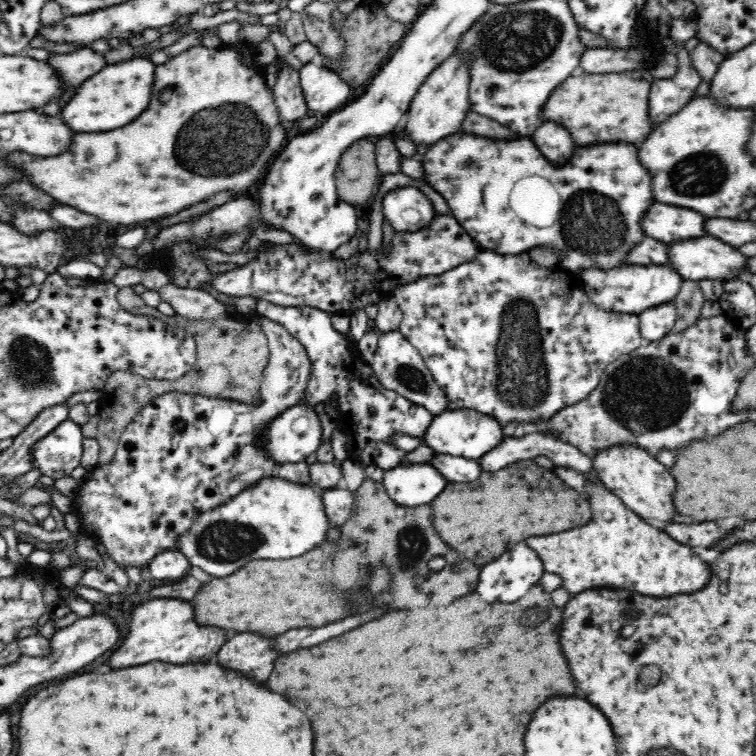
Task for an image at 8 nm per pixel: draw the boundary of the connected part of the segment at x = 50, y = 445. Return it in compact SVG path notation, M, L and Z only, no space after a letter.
M65 420L56 426L46 438L34 444L34 467L38 467L42 475L49 474L54 478L69 476L70 471L80 465L81 454L84 446L84 436L81 426L73 420Z

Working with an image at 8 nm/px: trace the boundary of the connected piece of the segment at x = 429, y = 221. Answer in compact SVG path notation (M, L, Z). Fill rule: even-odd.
M410 185L389 190L382 197L381 211L386 222L399 232L428 229L439 218L426 193Z

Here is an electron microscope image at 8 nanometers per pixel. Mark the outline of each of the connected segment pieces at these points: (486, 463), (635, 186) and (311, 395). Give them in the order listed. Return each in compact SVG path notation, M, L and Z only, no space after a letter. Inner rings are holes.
M529 430L521 439L510 439L505 436L504 440L496 446L496 450L481 456L482 468L498 470L504 468L506 464L532 459L538 454L550 458L556 467L573 468L583 475L594 477L592 457L556 438L553 434L540 434Z
M458 132L430 145L421 163L422 176L426 177L426 182L446 199L453 217L484 250L518 256L536 246L546 246L556 253L556 270L571 271L577 276L584 270L608 270L624 266L624 258L630 254L630 250L646 238L642 220L650 206L655 203L652 198L652 175L648 172L648 167L640 161L638 146L631 143L604 142L592 146L577 146L568 161L556 164L540 153L532 136L519 135L508 140ZM464 161L473 165L464 169ZM532 176L540 176L553 184L563 204L562 211L558 212L558 220L553 226L534 226L530 220L524 222L510 204L510 192L514 190L514 186L518 186L518 182L522 184L524 178Z
M257 299L256 309L260 315L280 323L304 345L308 357L312 360L312 376L310 376L308 388L306 388L306 402L310 405L315 405L318 402L328 400L330 396L336 396L338 398L338 402L340 402L340 414L336 415L336 420L338 420L340 430L346 436L350 457L357 459L358 462L362 462L362 466L367 467L369 464L372 464L378 466L378 468L382 468L382 470L390 470L406 464L404 460L406 460L406 456L409 453L390 446L389 436L392 433L406 433L412 436L412 438L417 438L420 446L424 445L428 426L430 426L434 416L423 406L418 406L416 403L406 400L406 398L400 396L397 392L384 389L373 374L371 366L365 365L360 360L358 352L351 353L348 350L346 339L344 339L344 335L346 334L339 333L332 327L329 319L330 314L306 305L280 306L266 299Z

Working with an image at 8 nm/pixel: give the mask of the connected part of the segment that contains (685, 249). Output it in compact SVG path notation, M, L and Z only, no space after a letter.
M707 234L706 238L686 240L680 244L668 244L668 266L678 271L685 280L719 280L722 283L734 280L748 282L753 276L751 271L746 271L748 259L738 247L730 246L718 238L712 238L710 234Z

